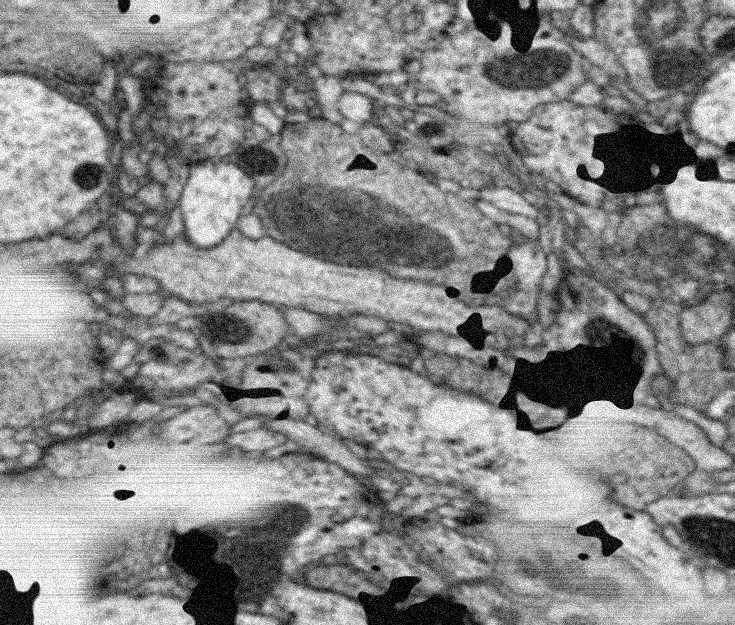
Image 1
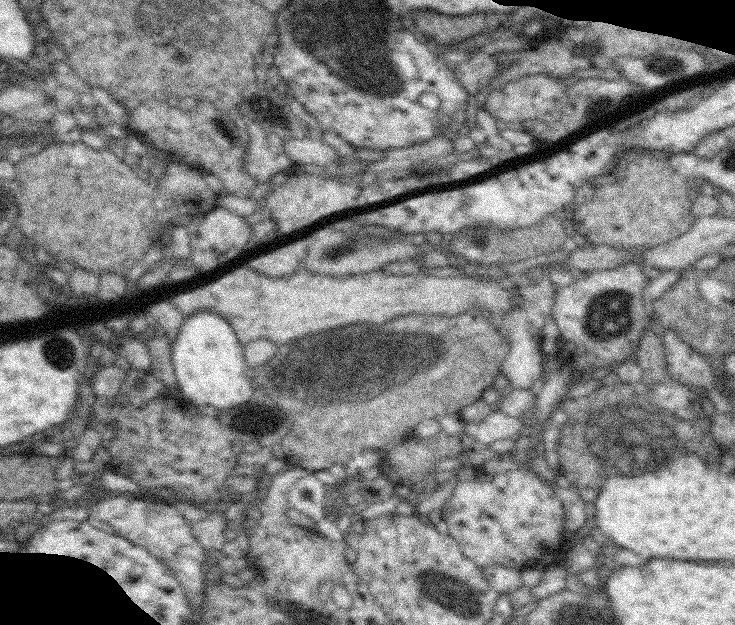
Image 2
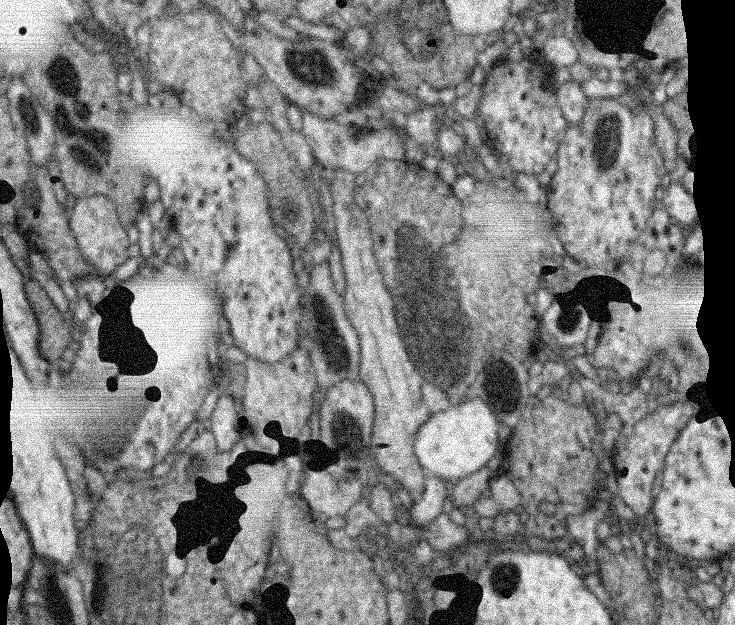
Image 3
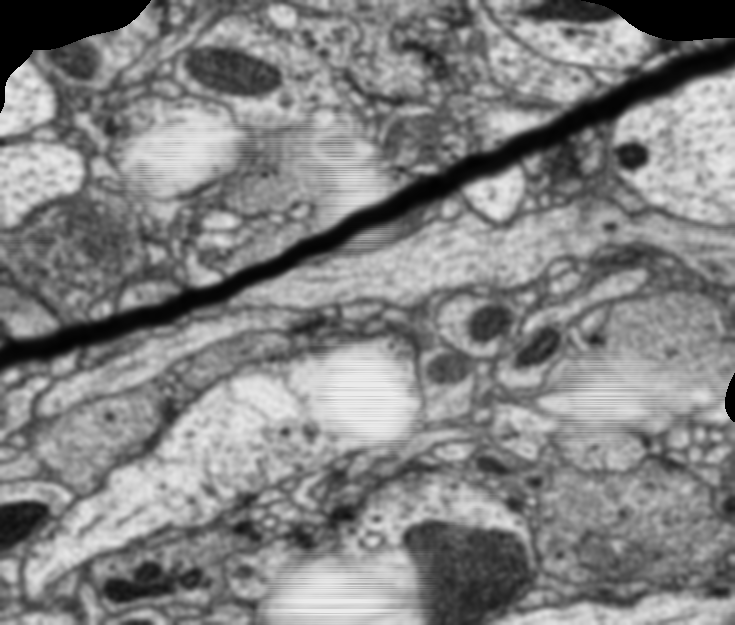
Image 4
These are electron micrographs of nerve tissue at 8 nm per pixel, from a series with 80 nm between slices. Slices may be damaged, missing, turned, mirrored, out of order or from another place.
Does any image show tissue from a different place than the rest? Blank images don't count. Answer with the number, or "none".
none

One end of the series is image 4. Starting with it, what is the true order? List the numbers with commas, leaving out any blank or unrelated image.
4, 1, 2, 3

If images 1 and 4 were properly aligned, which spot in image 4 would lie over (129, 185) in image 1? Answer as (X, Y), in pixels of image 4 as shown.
(584, 169)

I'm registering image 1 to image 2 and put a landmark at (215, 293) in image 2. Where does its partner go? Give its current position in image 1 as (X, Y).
(205, 274)

